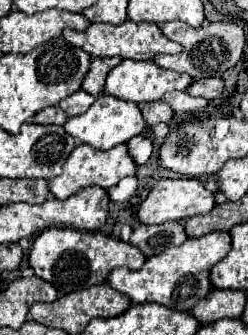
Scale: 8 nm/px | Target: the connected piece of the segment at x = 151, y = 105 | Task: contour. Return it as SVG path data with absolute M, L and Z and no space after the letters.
M158 100L158 102L146 102L142 108L140 108L142 116L144 116L144 122L152 128L160 122L168 122L172 118L172 108L166 106L166 102Z

